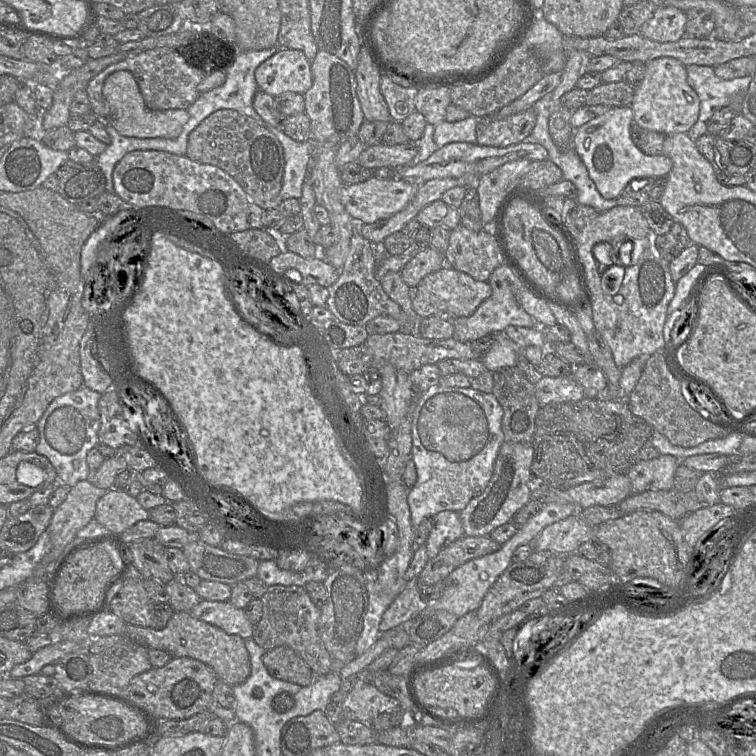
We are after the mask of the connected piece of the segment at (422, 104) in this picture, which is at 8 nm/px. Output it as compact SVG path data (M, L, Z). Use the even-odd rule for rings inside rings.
M427 87L418 89L415 97L415 109L421 113L427 123L436 125L445 120L447 106L451 104L450 87Z

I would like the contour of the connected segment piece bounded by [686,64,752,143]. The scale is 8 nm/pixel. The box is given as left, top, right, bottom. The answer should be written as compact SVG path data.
M688 65L686 66L687 82L689 86L697 93L700 99L699 117L693 127L686 133L691 140L695 141L702 135L707 133L707 122L713 113L722 108L732 104L733 98L743 94L747 91L749 84L751 83L752 76L747 75L732 80L724 80L717 77L714 73L714 68L711 66L701 65Z

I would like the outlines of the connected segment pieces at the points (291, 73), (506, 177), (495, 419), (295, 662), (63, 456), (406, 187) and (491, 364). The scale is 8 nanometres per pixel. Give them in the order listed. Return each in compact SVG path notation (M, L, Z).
M280 49L255 70L258 88L275 97L284 92L304 94L312 86L311 63L300 50Z
M529 160L507 162L478 177L475 188L479 196L481 220L484 225L488 225L493 217L499 214L505 199L515 190L515 185L520 183L530 163Z
M434 385L414 397L412 402L412 450L417 480L408 490L407 502L414 528L441 511L461 512L467 504L487 487L504 435L501 429L503 410L492 393L458 387Z
M278 646L265 652L262 662L271 676L301 687L310 685L316 678L310 667L290 647Z
M82 385L75 391L63 394L55 398L44 411L36 428L39 432L39 442L35 452L45 456L51 462L58 475L58 483L64 484L67 487L73 487L79 481L90 478L91 470L86 461L88 452L97 447L99 443L98 431L100 428L100 414L98 409L98 401L102 394L93 391Z
M372 175L364 182L344 185L340 198L358 224L371 224L402 210L415 196L419 185L396 176L379 179Z
M504 331L494 333L493 341L481 361L488 372L496 372L504 368L515 367L518 351L517 346L507 337Z

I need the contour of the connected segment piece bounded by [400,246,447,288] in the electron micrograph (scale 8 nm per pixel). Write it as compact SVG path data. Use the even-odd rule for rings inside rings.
M431 246L422 248L400 271L403 281L416 288L419 282L428 274L447 266L444 255Z

